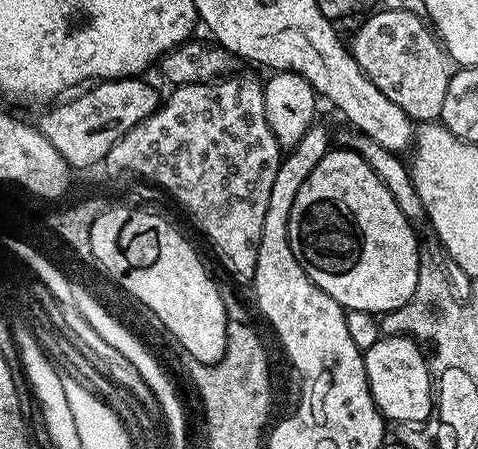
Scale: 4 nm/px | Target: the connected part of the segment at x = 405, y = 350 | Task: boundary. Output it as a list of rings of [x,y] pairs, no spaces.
[[[404,334],[380,337],[363,351],[369,391],[375,405],[394,424],[423,422],[435,411],[435,388],[420,349]]]

